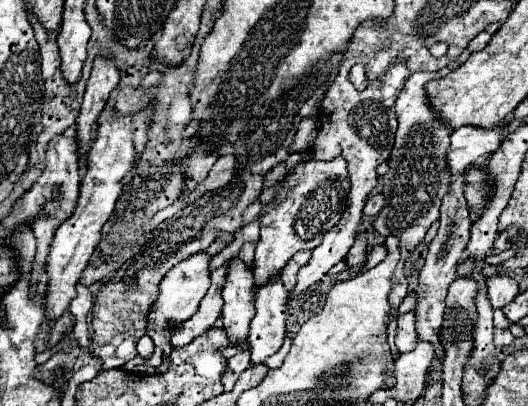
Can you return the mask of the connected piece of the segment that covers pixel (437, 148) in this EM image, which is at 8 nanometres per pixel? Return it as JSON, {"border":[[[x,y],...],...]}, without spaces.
{"border":[[[428,71],[412,73],[396,99],[398,131],[392,155],[388,159],[390,169],[382,177],[382,195],[386,199],[386,205],[372,225],[374,231],[382,237],[394,235],[400,239],[402,261],[410,261],[414,249],[424,241],[430,225],[438,221],[442,197],[450,191],[452,185],[452,173],[446,161],[446,149],[450,145],[452,129],[438,117],[438,113],[434,113],[430,105],[426,83],[432,79],[440,79],[440,75]]]}

